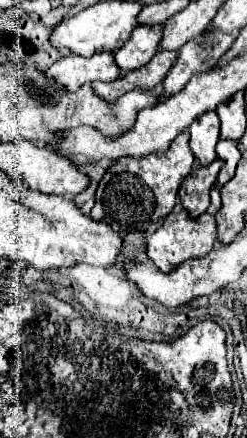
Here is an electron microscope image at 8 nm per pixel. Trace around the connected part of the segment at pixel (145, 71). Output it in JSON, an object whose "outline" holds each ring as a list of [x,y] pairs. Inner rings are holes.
{"outline":[[[161,50],[145,66],[141,66],[137,70],[131,70],[131,72],[125,72],[121,78],[117,78],[111,84],[93,82],[93,90],[99,98],[103,98],[105,102],[111,102],[111,104],[117,102],[117,98],[121,98],[125,92],[131,92],[135,88],[151,90],[167,76],[175,58],[177,58],[177,52]]]}

